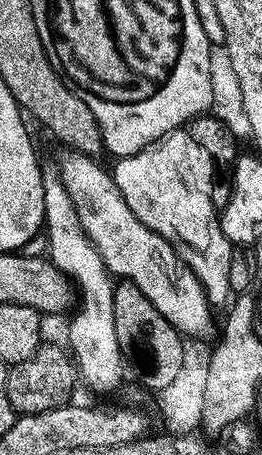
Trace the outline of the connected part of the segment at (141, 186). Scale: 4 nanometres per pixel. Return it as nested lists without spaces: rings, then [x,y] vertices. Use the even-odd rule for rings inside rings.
[[[181,131],[157,141],[152,148],[143,149],[138,155],[117,160],[115,164],[116,185],[122,191],[130,211],[134,211],[134,215],[138,215],[150,231],[179,247],[180,257],[204,284],[213,306],[226,304],[228,297],[233,296],[230,259],[234,246],[224,233],[224,222],[213,200],[218,166],[212,156],[198,147],[192,136]]]

